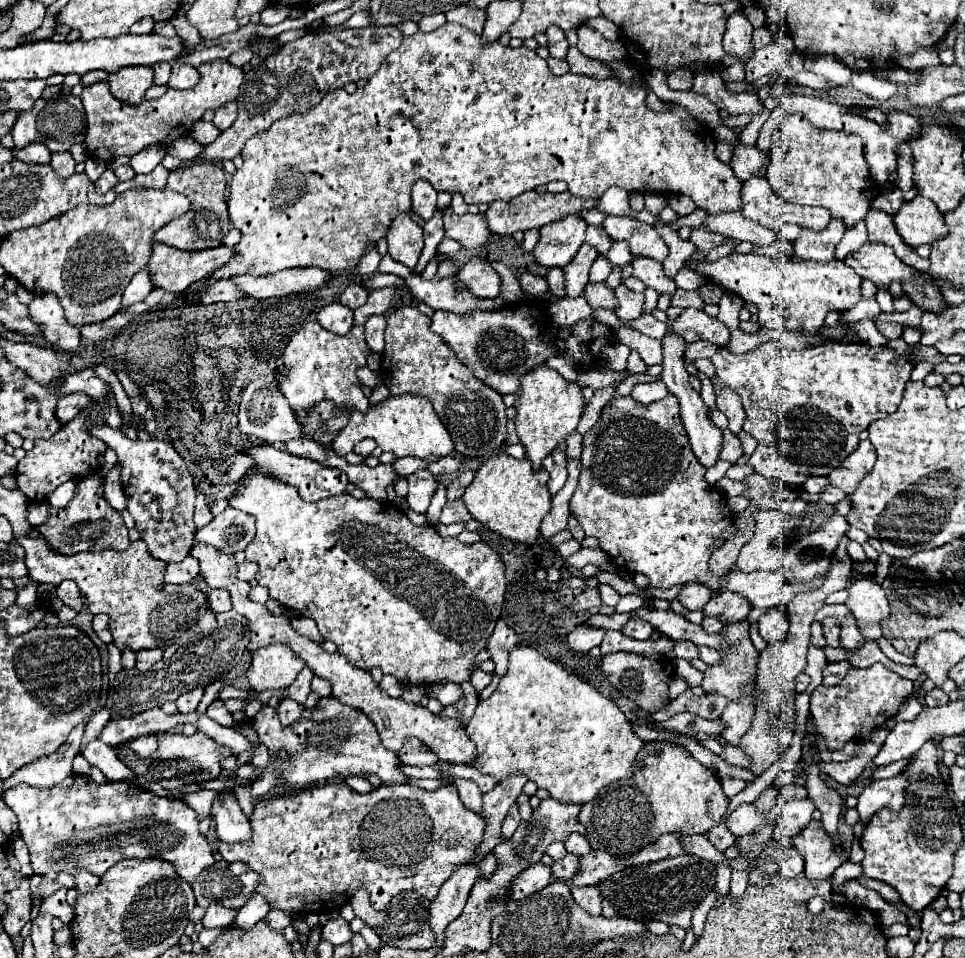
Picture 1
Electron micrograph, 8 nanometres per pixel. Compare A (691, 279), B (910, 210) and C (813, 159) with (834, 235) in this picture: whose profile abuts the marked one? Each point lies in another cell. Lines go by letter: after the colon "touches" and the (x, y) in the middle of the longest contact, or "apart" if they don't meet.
A: apart
B: apart
C: touches (840, 219)

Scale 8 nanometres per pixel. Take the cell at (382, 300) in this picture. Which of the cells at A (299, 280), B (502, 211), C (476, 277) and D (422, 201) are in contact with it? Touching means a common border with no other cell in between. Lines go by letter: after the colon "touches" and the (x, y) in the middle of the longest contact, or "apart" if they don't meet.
A: apart
B: apart
C: apart
D: apart

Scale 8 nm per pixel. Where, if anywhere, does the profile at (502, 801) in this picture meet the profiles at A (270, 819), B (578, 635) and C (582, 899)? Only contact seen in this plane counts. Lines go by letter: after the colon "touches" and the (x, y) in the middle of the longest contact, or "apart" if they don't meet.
A: touches (481, 839)
B: apart
C: apart

